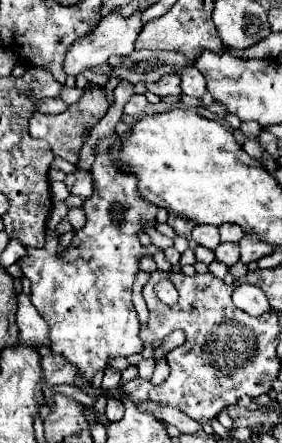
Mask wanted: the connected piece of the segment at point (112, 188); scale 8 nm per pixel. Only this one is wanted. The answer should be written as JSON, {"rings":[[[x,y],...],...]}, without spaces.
{"rings":[[[107,137],[93,147],[95,163],[91,173],[95,181],[95,191],[83,203],[87,223],[83,229],[75,231],[69,249],[63,255],[57,255],[49,253],[47,249],[27,247],[29,255],[25,255],[19,261],[25,277],[31,281],[31,303],[37,307],[39,315],[49,325],[51,353],[61,353],[67,361],[75,363],[85,381],[91,381],[99,369],[105,369],[109,359],[129,357],[133,353],[143,351],[143,343],[139,337],[139,321],[135,307],[131,303],[131,287],[139,271],[139,259],[145,255],[145,249],[137,239],[137,233],[143,231],[143,225],[155,223],[157,207],[153,207],[153,203],[139,195],[135,175],[123,175],[113,163],[109,163],[111,145],[113,137]]]}

